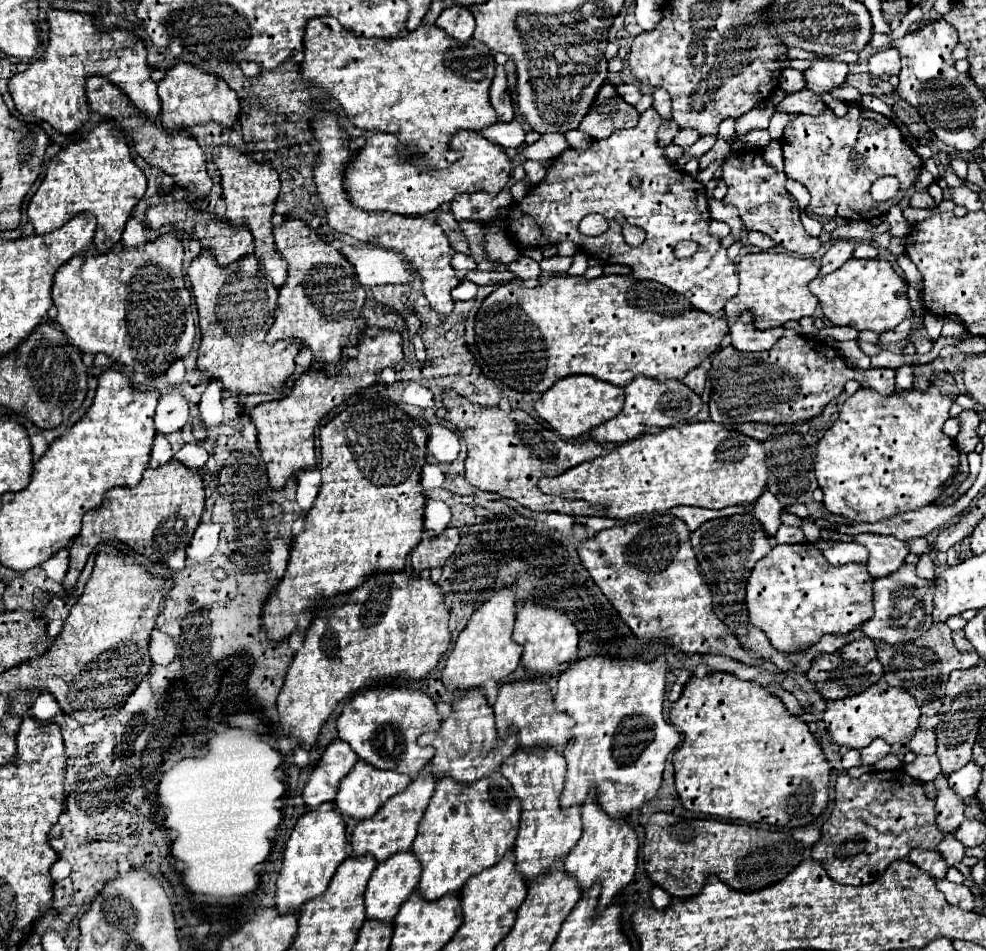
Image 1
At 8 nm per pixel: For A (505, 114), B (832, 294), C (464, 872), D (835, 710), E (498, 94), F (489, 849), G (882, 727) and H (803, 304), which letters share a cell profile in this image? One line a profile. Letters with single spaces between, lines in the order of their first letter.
A E
B
C F
D G
H

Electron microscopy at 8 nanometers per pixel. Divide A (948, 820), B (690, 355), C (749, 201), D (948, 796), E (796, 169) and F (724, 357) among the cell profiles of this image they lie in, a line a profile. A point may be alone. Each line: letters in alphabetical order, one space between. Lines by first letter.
A D
B
C
E
F

